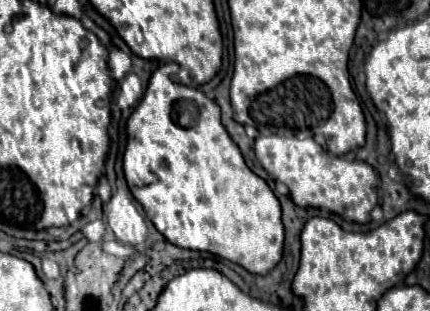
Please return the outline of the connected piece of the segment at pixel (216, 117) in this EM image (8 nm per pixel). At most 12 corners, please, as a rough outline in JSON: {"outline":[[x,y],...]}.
{"outline":[[152,73],[126,121],[128,189],[172,245],[254,275],[280,203],[220,107]]}

